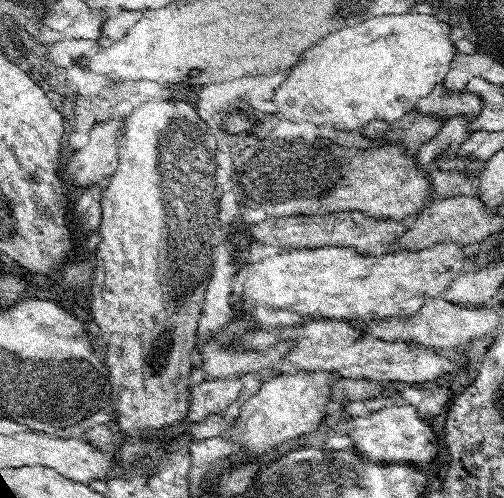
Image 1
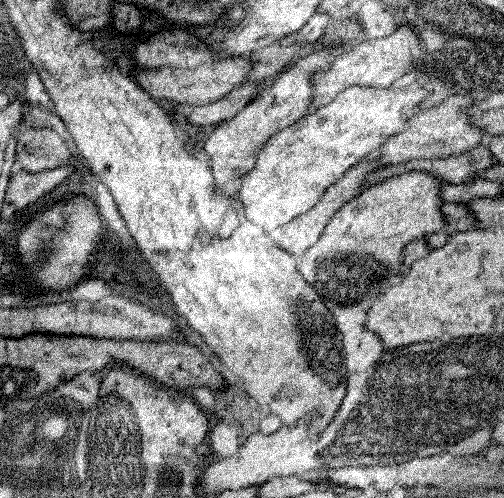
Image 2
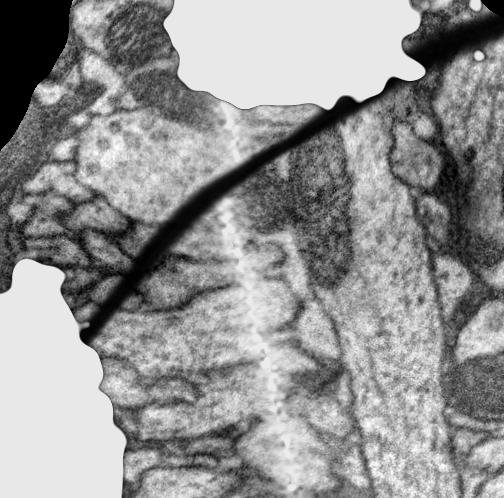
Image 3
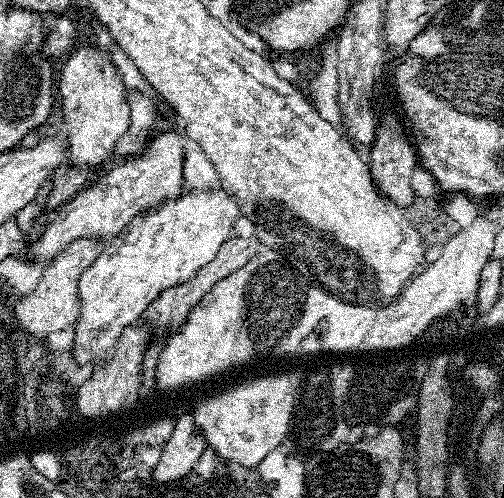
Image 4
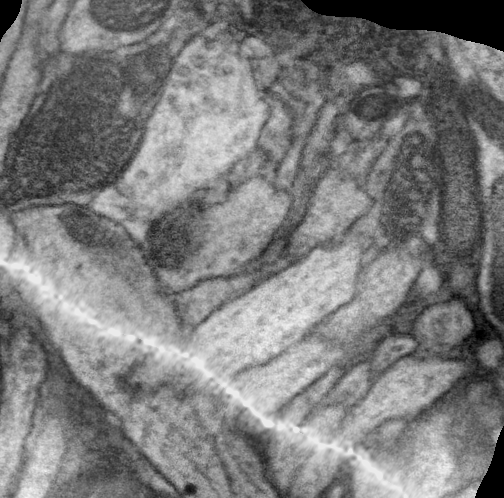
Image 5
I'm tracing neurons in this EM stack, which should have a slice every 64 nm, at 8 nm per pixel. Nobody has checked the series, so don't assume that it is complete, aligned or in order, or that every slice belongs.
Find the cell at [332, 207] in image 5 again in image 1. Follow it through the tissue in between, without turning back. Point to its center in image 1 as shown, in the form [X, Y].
[466, 221]

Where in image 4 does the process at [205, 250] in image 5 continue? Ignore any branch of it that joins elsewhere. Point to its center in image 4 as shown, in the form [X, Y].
[198, 365]

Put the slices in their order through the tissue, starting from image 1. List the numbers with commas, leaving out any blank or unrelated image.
1, 3, 4, 2, 5

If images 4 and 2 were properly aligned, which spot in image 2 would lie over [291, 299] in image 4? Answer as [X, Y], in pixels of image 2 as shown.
[348, 290]

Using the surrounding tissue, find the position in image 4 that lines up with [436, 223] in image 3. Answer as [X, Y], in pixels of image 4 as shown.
[354, 133]

